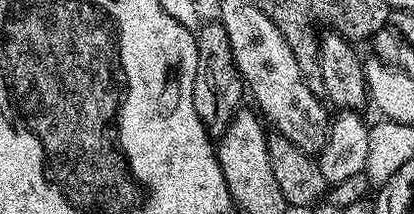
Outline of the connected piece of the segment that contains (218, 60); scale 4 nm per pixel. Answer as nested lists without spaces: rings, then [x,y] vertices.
[[[219,21],[205,22],[196,35],[196,72],[192,78],[192,104],[198,117],[204,122],[209,136],[219,137],[241,106],[240,98],[245,98],[246,88],[240,78],[240,70],[230,49],[230,37],[224,24]]]

